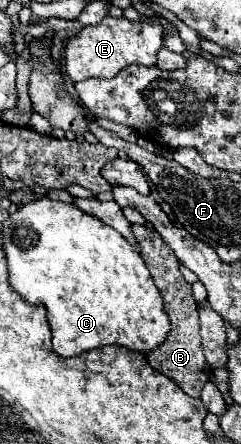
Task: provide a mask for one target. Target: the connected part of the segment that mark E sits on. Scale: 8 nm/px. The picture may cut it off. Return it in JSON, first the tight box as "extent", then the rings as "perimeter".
{"extent":[65,16,163,82],"perimeter":[[[105,16],[99,24],[85,26],[77,36],[65,44],[65,70],[73,82],[87,78],[113,78],[119,70],[131,64],[155,66],[157,52],[163,46],[163,28],[143,20],[131,22],[127,18]]]}

